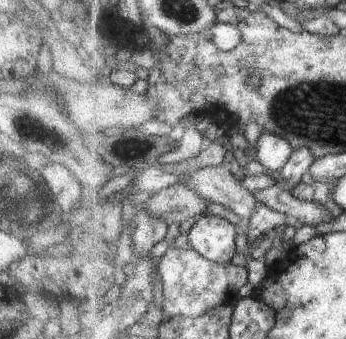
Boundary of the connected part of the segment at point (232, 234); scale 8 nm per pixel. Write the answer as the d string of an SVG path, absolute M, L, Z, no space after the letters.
M204 215L188 232L189 247L211 262L229 264L237 253L240 227L215 215Z

